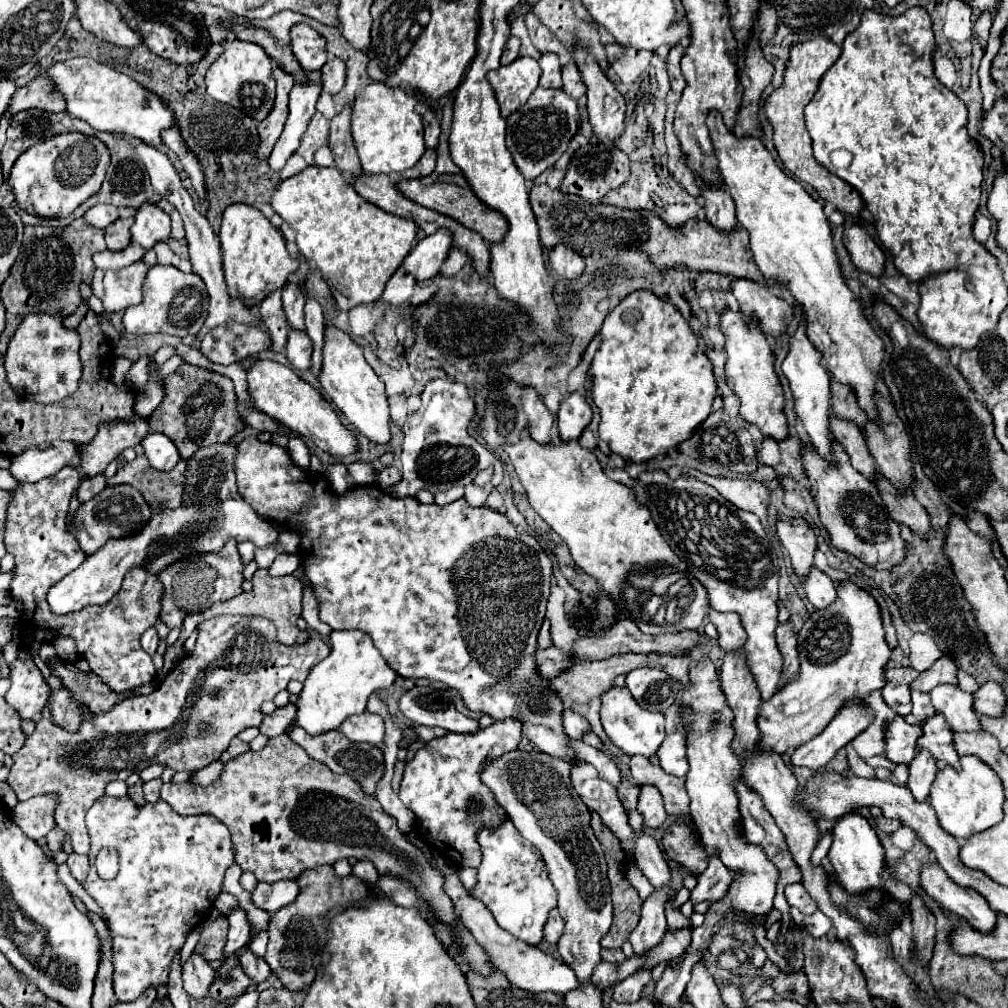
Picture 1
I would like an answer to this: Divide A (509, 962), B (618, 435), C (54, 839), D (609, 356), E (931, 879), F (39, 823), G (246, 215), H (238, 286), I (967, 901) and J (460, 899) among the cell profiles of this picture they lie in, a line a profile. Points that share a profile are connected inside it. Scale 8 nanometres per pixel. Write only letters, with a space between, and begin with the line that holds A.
A J
B D
C
E I
F
G H

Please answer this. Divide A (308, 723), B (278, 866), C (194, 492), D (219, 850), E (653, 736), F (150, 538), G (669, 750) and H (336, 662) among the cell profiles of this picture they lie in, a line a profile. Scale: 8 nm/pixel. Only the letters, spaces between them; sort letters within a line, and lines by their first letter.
A H
B
C F
D
E
G

